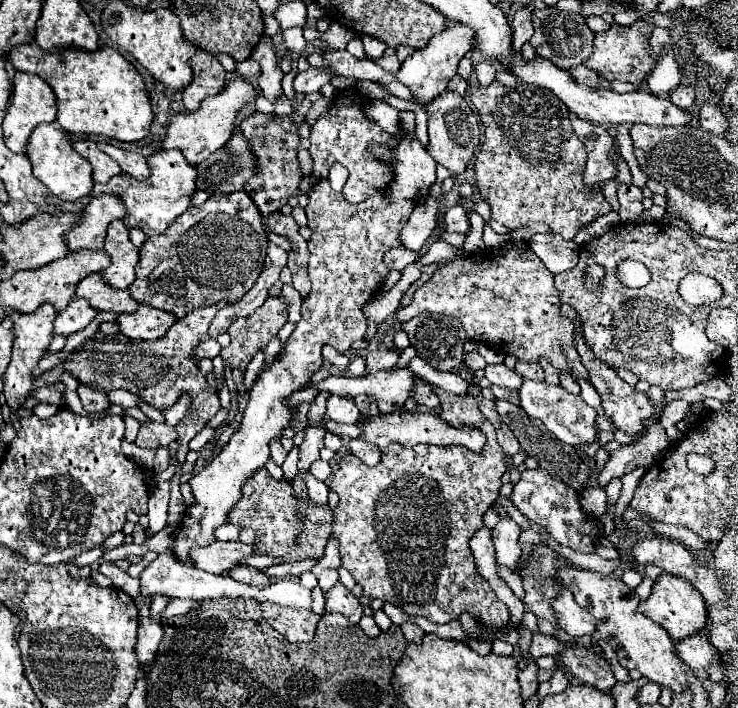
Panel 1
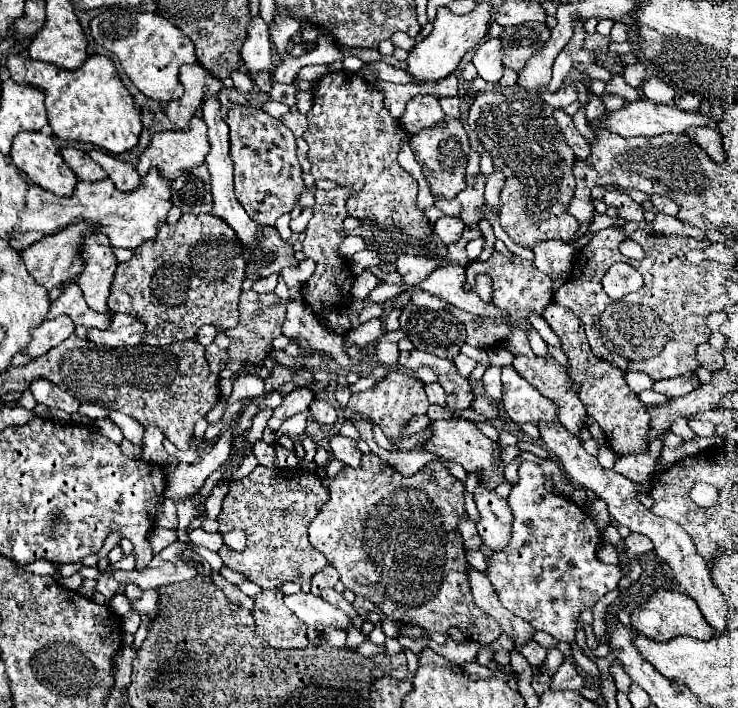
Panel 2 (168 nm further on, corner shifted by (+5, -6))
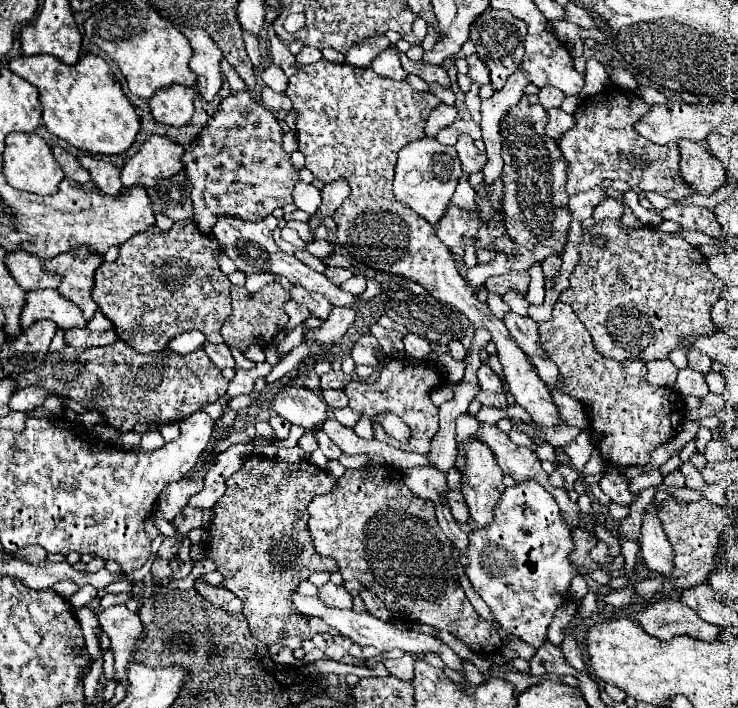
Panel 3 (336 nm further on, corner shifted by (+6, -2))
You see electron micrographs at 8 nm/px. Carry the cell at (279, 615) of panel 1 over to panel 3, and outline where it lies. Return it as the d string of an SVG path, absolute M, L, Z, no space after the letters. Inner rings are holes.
M247 456L243 466L227 478L227 490L225 496L219 498L219 502L213 506L213 522L207 526L209 542L203 546L205 556L213 560L217 566L217 572L223 574L221 586L231 590L237 598L243 600L243 614L249 624L249 632L267 648L273 644L287 646L291 650L299 648L305 638L311 638L313 634L328 633L335 636L343 636L337 630L328 626L317 618L301 616L291 602L291 594L295 588L305 582L313 572L337 572L339 566L331 558L323 558L317 554L313 540L309 536L307 520L309 512L307 506L315 496L333 492L337 480L321 468L315 468L311 462L281 462L277 458L265 458L265 456Z

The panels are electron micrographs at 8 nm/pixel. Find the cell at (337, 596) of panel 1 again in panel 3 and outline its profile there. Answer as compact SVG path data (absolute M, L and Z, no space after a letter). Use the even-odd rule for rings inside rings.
M327 582L323 588L319 588L319 598L327 604L327 606L333 606L333 608L351 608L351 594L343 588L343 586L337 586L333 582Z

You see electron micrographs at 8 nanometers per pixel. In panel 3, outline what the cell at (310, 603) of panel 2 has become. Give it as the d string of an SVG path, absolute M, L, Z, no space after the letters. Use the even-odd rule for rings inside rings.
M293 594L293 604L295 608L305 614L305 616L317 616L321 620L325 620L331 628L339 630L343 636L347 636L353 644L359 644L359 646L373 646L377 648L379 652L391 652L391 650L403 650L403 652L433 652L437 654L447 668L451 670L457 670L457 672L463 672L463 664L461 664L461 658L449 648L445 646L439 638L433 638L433 636L427 636L427 634L421 634L421 632L415 632L415 630L401 630L389 622L383 622L367 612L363 614L355 614L353 610L339 610L339 608L329 608L321 598L309 598L309 596L303 596L303 594Z

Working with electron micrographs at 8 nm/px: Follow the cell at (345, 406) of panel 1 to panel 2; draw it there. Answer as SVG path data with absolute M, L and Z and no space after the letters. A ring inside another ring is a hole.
M312 400L310 404L310 412L312 416L320 422L320 424L334 424L338 420L336 408L324 400Z

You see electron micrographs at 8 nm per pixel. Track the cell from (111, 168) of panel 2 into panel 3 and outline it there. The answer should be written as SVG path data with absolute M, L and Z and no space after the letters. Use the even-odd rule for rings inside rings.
M81 156L79 164L91 174L91 182L97 184L97 188L105 194L117 194L121 192L121 180L119 180L119 168L97 158L97 156Z

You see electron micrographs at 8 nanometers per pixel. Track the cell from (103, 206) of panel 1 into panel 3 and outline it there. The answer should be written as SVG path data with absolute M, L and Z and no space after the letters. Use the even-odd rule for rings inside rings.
M27 252L7 254L5 266L23 290L45 290L45 288L57 288L57 284L59 284L57 276L53 276L51 272L45 272L41 268L43 260L29 256Z

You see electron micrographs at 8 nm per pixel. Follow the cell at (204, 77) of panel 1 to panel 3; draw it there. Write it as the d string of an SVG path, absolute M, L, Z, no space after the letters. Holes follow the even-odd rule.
M171 84L169 88L161 88L151 96L149 108L157 122L169 126L185 126L193 116L193 100L193 88Z

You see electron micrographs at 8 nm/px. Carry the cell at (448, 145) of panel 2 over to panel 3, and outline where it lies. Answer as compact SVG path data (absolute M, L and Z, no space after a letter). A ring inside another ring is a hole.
M423 138L401 148L395 166L393 192L399 200L409 204L421 218L437 226L441 216L447 212L447 204L455 194L459 176L461 176L461 160L457 156L455 146L439 144L435 138Z

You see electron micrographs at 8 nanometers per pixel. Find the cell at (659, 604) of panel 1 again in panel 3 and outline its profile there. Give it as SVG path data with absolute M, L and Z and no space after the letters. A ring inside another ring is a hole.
M671 598L647 604L637 614L637 622L649 636L655 636L659 640L673 640L675 636L691 636L695 640L713 642L721 634L721 628L701 620L693 608Z

